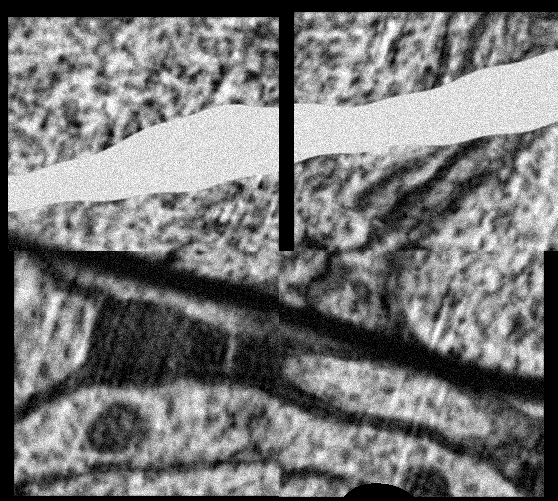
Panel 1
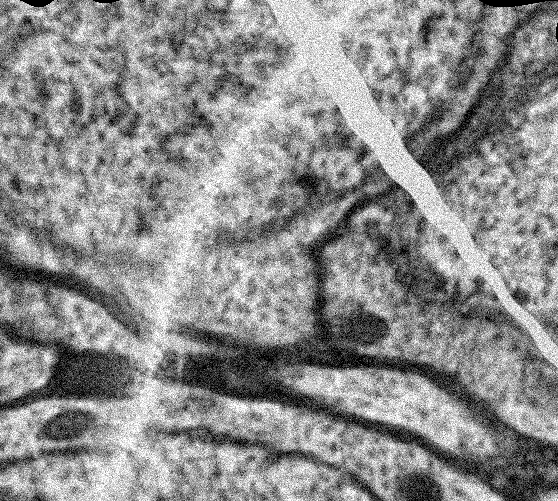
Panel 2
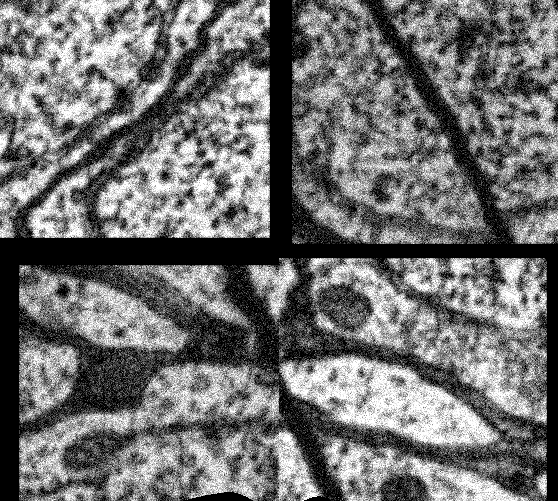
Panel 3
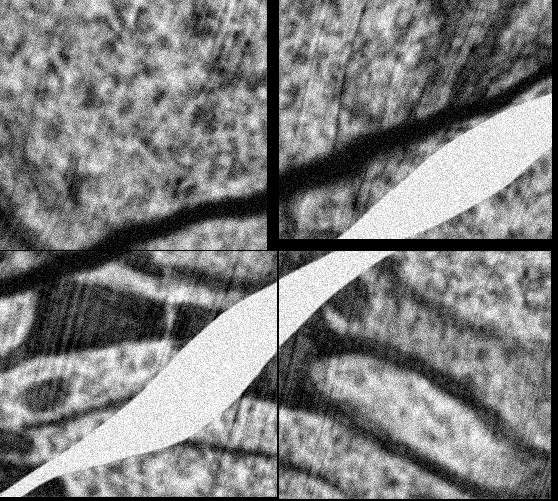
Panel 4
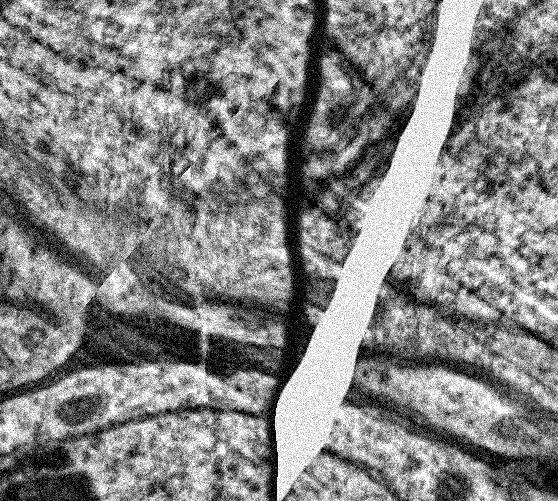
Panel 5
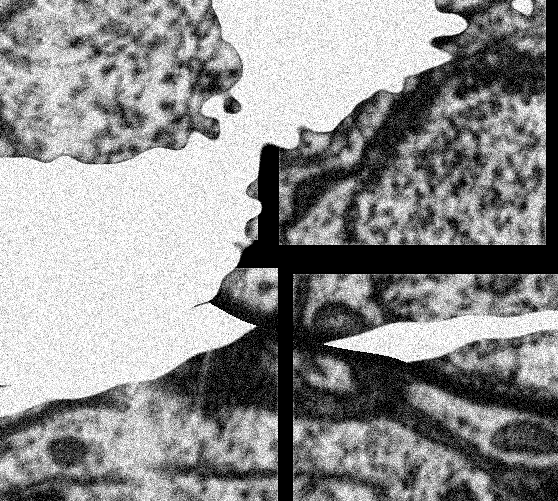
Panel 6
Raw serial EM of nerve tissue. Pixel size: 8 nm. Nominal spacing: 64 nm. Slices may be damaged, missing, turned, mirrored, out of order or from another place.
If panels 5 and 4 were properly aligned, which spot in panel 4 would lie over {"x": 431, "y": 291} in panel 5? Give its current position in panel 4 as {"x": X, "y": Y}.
{"x": 415, "y": 284}

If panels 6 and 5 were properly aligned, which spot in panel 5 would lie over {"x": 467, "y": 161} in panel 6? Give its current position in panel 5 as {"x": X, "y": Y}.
{"x": 496, "y": 167}

